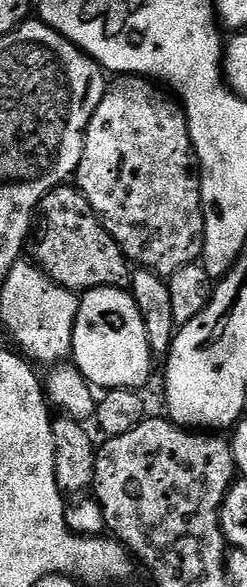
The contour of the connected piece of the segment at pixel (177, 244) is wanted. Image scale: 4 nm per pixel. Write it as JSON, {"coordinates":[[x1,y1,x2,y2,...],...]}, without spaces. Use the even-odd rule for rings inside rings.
{"coordinates":[[117,76,106,85,103,100,99,100,99,108,95,108,87,124,75,185,134,267,168,276,179,272,179,268,194,265,202,257,205,217,201,207,201,171,189,121,180,101,170,97,156,81]]}

